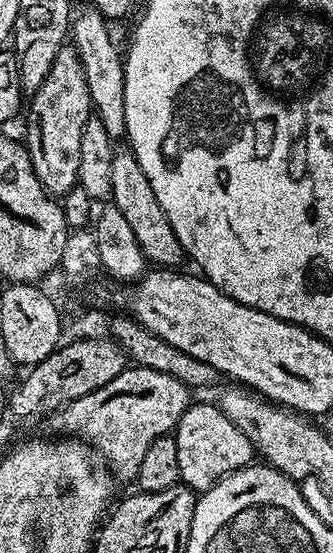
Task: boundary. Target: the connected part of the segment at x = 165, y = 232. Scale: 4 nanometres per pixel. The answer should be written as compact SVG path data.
M117 150L114 169L110 169L110 181L112 182L111 206L116 207L118 213L126 217L126 222L134 232L138 249L142 249L145 260L164 269L179 268L180 262L185 262L186 259L185 249L174 233L174 225L166 221L166 213L162 213L162 205L158 205L158 197L154 197L154 189L150 189L150 181L146 181L146 173L142 173L142 165L138 165L136 156L131 150Z

